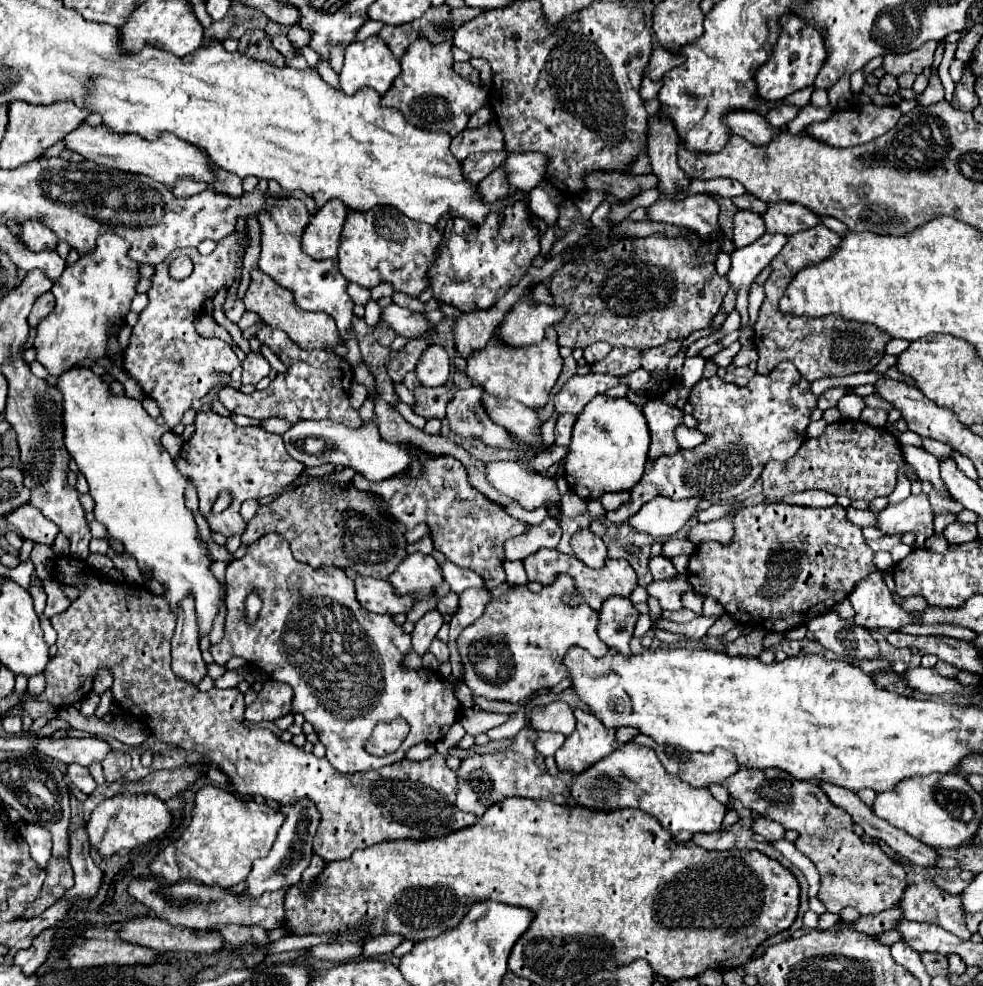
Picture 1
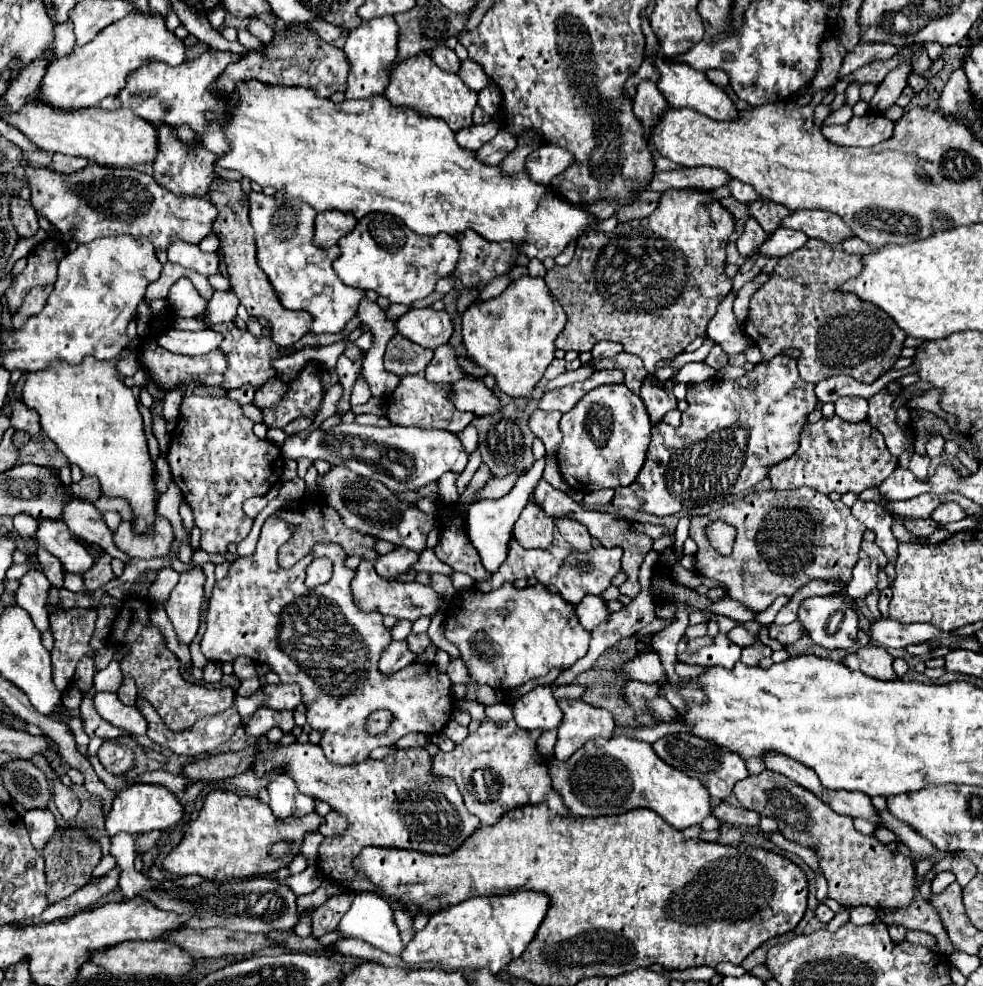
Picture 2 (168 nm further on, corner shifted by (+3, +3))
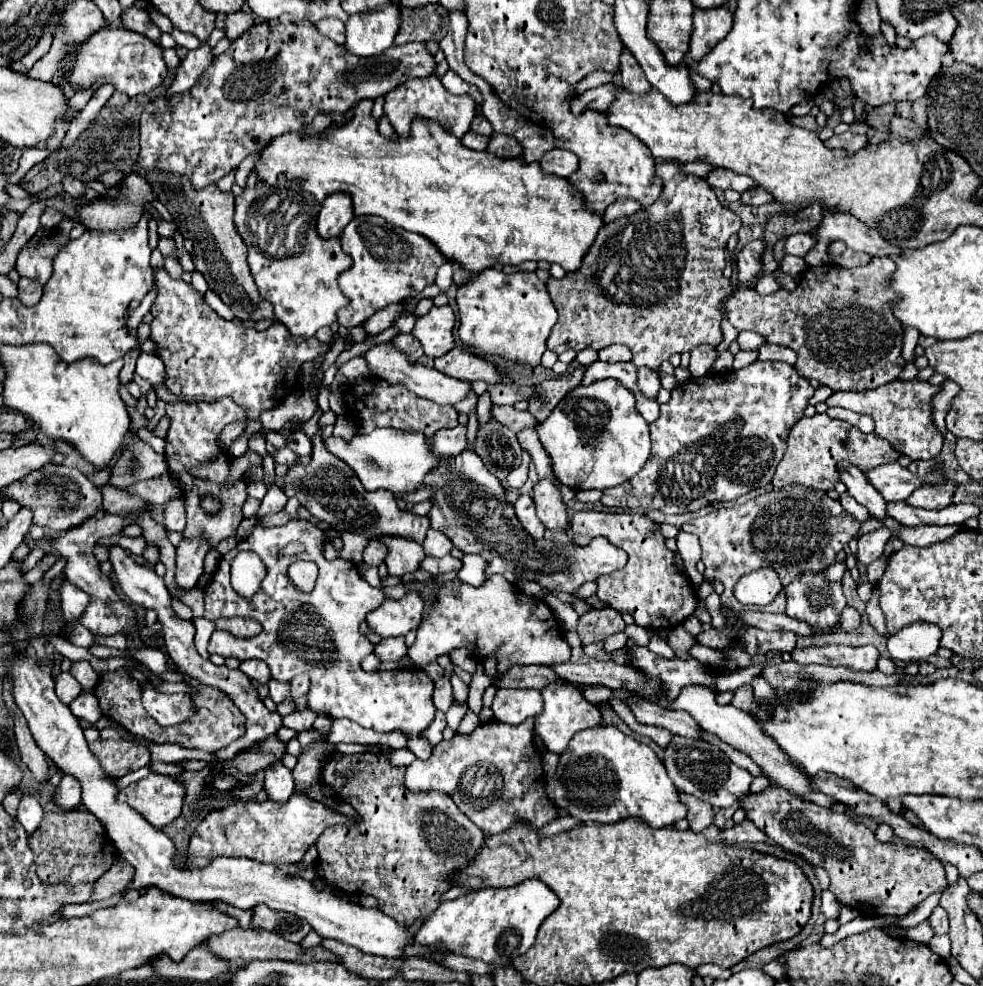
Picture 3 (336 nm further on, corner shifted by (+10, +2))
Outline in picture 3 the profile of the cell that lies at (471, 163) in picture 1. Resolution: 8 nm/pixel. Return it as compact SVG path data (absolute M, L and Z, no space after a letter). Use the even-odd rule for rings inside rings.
M493 134L487 146L489 154L495 154L499 158L517 158L521 156L521 146L515 138L505 136L505 134Z

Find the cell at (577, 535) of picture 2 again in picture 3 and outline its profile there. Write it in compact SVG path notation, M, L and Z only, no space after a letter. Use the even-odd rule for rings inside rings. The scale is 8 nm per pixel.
M539 480L533 486L533 500L537 506L537 516L549 530L567 530L567 508L561 500L559 488L553 480Z

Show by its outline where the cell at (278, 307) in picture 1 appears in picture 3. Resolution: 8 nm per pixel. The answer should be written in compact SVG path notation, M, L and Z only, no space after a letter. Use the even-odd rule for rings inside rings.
M145 174L145 178L159 196L159 200L173 214L181 234L195 242L191 256L195 268L209 282L209 288L233 310L235 318L253 322L265 318L267 312L263 312L263 300L249 272L247 246L233 222L235 214L233 192L221 192L215 184L195 190L193 186L189 186L189 182L185 182L185 178L169 178L169 174Z

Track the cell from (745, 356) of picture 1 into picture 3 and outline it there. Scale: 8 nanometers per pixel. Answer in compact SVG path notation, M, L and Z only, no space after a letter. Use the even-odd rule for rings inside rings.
M767 342L757 352L759 352L757 360L785 360L789 364L795 364L795 360L797 360L797 356L791 348L775 346L775 344L767 344Z

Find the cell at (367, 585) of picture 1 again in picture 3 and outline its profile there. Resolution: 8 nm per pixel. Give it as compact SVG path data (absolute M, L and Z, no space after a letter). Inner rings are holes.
M411 590L401 600L385 600L377 610L367 614L367 624L383 638L405 636L421 624L423 598Z

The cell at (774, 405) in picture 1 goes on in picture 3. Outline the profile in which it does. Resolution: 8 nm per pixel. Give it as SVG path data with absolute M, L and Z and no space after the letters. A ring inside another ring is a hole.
M753 362L741 370L721 372L715 376L689 378L671 392L669 404L661 406L661 418L649 424L651 430L651 456L637 476L629 482L603 490L601 502L605 506L645 508L663 514L683 514L699 510L713 502L735 500L741 494L761 488L771 482L777 464L787 446L791 426L803 416L815 388L809 380L799 378L787 362Z

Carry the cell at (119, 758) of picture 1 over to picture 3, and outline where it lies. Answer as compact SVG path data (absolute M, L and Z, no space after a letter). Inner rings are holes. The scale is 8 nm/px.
M99 738L89 744L89 750L101 762L101 768L105 770L105 774L113 778L121 778L151 762L149 750L129 740L101 740Z

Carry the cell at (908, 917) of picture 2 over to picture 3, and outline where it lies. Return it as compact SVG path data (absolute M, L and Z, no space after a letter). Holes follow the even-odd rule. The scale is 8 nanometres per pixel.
M937 906L937 908L931 912L931 916L929 916L927 920L929 920L929 924L931 924L931 928L933 928L935 934L947 934L949 922L947 922L947 914L945 914L943 908Z

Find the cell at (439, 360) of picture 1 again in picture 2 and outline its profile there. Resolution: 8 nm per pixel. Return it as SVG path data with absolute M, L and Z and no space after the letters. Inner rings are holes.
M442 345L434 351L432 361L426 367L426 379L432 383L452 383L468 373L460 367L458 357L450 345Z

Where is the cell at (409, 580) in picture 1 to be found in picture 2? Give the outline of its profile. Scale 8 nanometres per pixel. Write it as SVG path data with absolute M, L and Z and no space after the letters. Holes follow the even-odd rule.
M396 547L394 551L380 555L378 561L374 563L374 569L380 577L384 577L386 581L392 581L400 573L406 573L412 567L412 563L416 561L418 561L418 553L404 549L404 547Z

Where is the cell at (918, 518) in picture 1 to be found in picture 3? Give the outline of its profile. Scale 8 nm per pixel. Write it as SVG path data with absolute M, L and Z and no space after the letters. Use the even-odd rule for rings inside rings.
M945 482L945 486L923 486L917 488L905 502L913 508L927 508L937 510L951 504L955 494L955 482Z

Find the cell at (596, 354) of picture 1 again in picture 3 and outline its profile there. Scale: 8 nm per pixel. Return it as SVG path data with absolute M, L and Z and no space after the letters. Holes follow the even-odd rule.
M613 344L613 346L599 350L599 360L603 360L603 362L629 362L631 354L629 354L627 346Z

